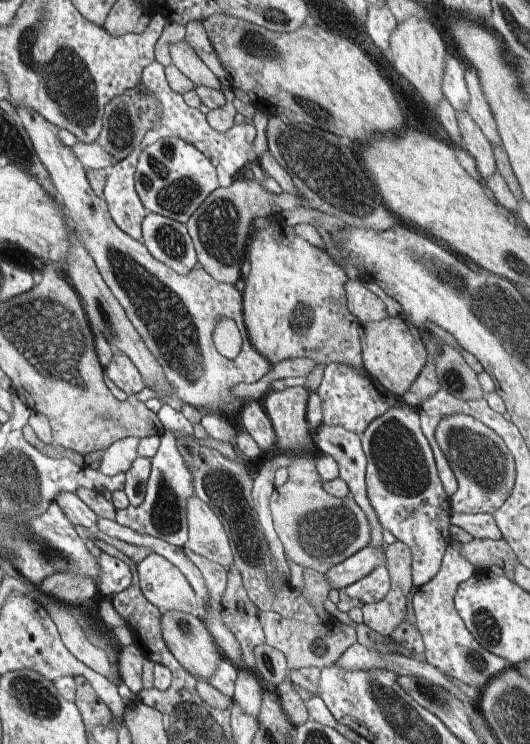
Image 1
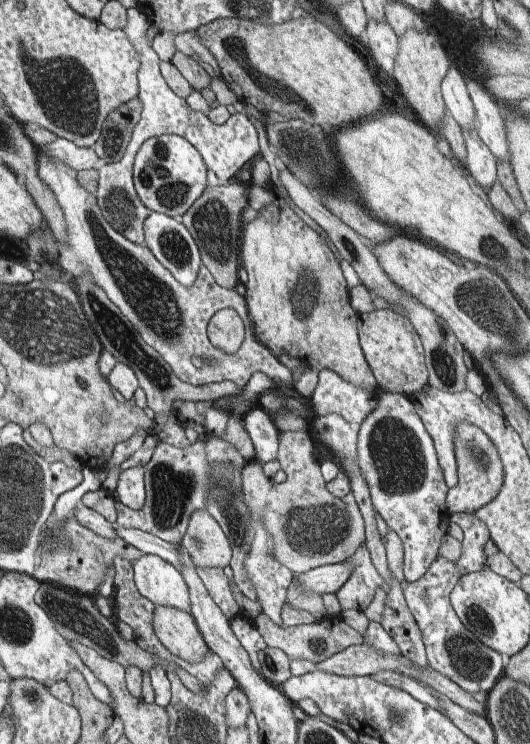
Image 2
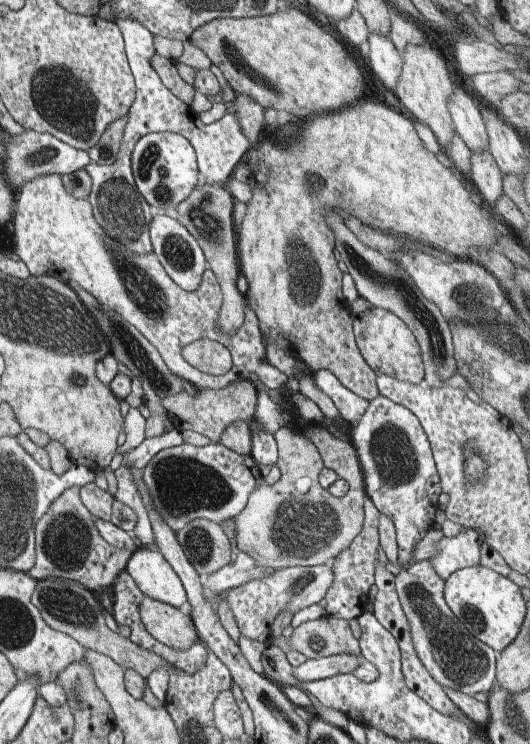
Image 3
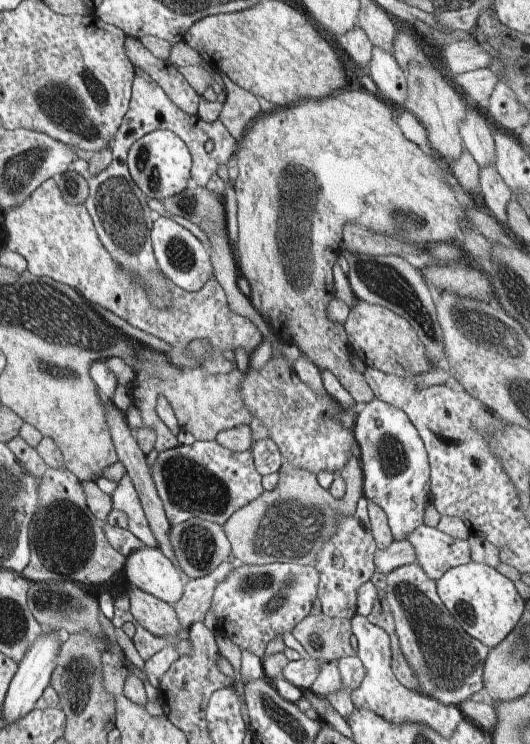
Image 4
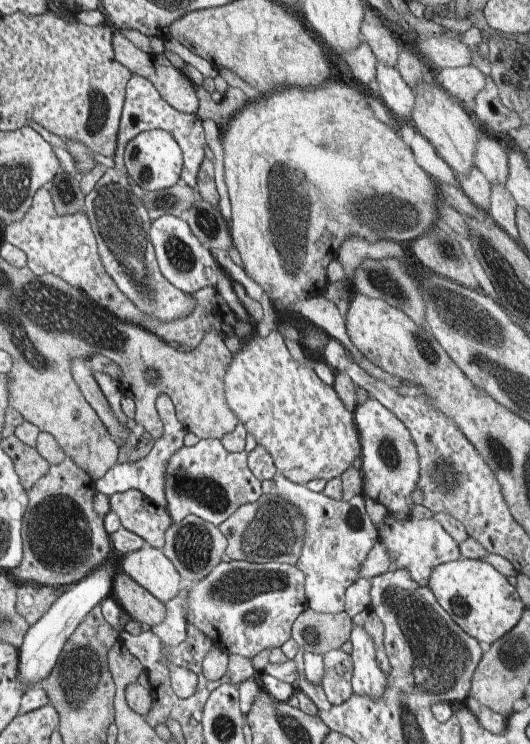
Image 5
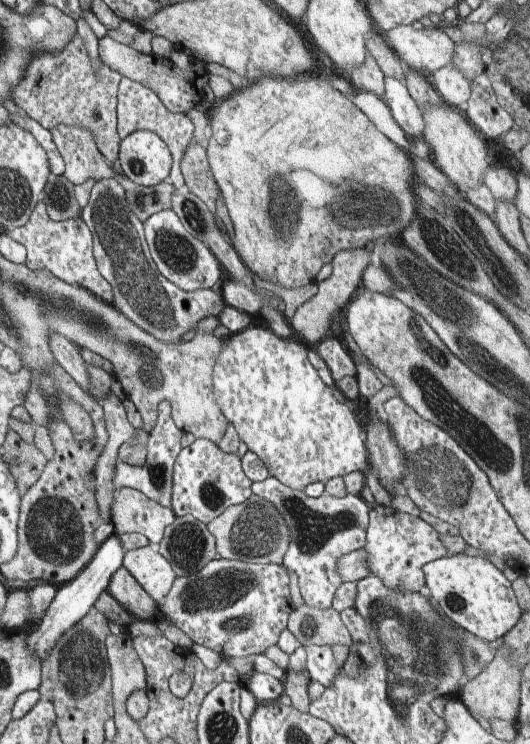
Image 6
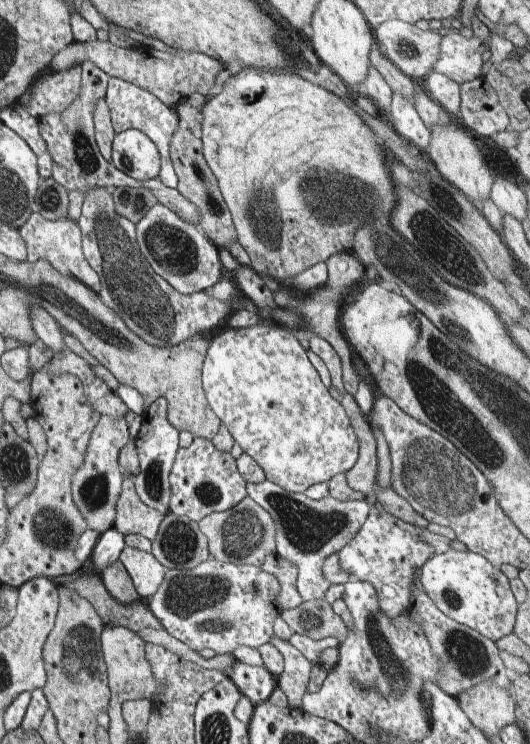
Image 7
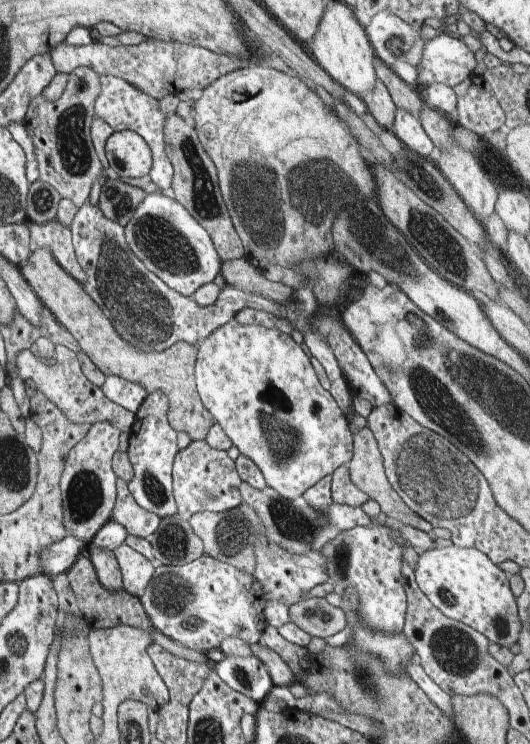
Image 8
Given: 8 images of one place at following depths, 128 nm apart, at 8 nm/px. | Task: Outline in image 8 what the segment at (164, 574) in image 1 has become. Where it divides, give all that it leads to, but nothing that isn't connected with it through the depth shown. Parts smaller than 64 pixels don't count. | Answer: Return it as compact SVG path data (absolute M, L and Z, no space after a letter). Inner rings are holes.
M125 542L113 550L122 576L123 588L134 596L140 597L154 576L158 563L148 560Z

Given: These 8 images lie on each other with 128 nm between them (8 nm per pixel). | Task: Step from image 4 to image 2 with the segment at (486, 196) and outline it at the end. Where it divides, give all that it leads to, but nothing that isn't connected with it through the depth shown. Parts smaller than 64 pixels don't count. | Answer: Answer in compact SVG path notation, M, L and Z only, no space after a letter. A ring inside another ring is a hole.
M464 129L463 139L467 150L464 160L465 168L482 189L491 191L496 182L497 158L490 152L484 141L478 136L476 129Z

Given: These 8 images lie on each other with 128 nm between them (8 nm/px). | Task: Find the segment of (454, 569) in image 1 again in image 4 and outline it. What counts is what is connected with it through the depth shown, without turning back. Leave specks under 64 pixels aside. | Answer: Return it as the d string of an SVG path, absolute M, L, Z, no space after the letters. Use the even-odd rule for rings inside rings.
M414 562L387 574L384 604L393 612L399 646L404 658L416 671L422 694L448 706L459 706L472 698L484 686L484 665L489 650L478 639L471 637L456 622L437 593L437 582Z

